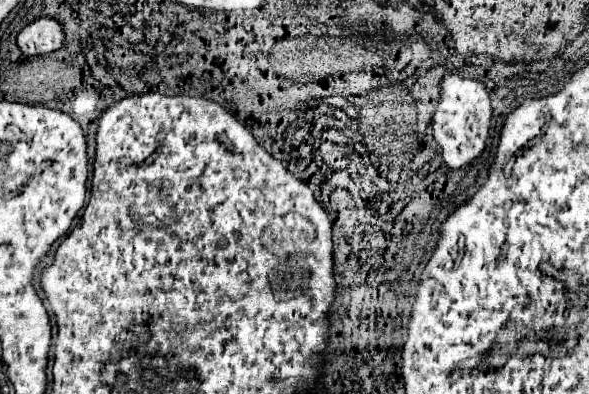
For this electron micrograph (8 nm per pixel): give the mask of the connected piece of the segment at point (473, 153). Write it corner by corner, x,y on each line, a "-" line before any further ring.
445,75
439,83
439,103
433,113
433,137
441,147
443,161
449,169
459,169
471,163
485,149
487,133
491,127
491,105
485,85
473,79
463,79
459,75

